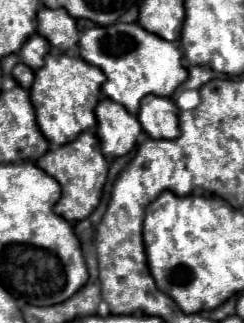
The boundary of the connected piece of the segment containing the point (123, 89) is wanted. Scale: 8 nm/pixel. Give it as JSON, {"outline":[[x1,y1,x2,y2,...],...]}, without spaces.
{"outline":[[115,22,111,26,87,28,79,38,79,54,85,62,99,66,105,72,107,82,103,84,103,94,117,104,123,104,131,114,139,112,143,96,171,96,189,76,183,66,181,50,173,42,145,32,145,28,135,22]]}

